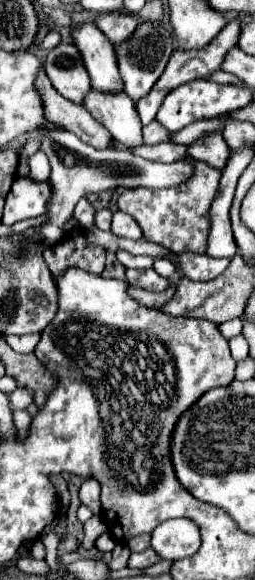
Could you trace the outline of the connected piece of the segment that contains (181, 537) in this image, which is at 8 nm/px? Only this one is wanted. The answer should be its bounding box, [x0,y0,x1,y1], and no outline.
[151,519,201,561]

